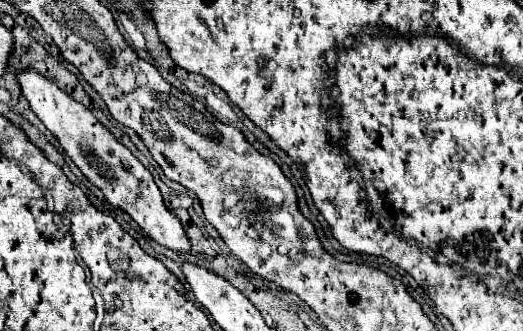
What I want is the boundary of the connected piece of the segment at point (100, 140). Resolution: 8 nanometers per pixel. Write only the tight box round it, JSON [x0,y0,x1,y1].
[17,69,189,253]

